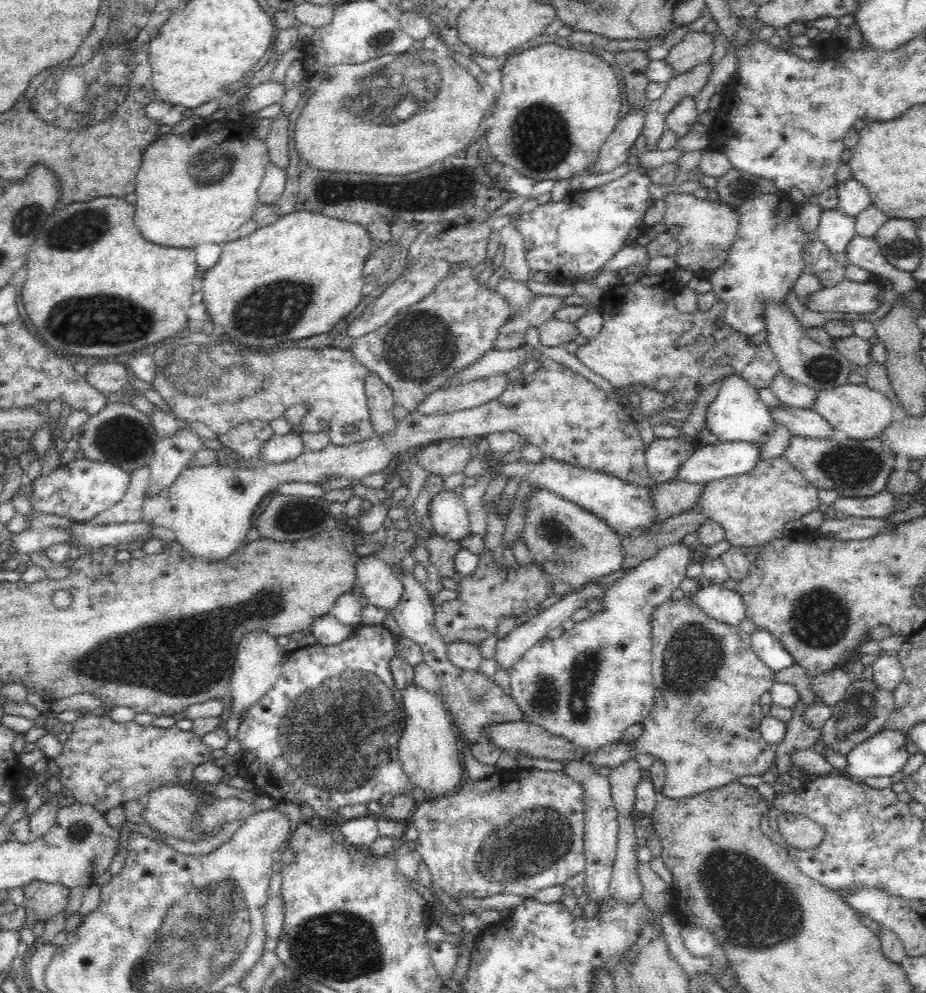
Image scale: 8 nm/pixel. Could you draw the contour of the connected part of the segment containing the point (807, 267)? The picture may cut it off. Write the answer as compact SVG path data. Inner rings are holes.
M812 238L802 246L804 270L822 283L823 287L833 287L844 279L844 264L848 259L844 252L832 252L819 238Z

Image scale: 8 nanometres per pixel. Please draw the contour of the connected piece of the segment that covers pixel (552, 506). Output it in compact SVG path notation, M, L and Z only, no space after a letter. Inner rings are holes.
M532 491L531 494L521 539L529 546L533 562L548 574L555 594L564 594L571 589L582 587L590 580L606 576L622 566L622 537L604 521L550 491Z

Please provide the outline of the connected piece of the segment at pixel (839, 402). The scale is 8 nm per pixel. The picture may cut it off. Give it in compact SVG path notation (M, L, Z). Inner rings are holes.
M847 383L828 390L818 390L811 409L822 416L826 424L831 426L831 429L836 432L844 432L847 438L854 440L877 437L898 416L886 396L863 384Z

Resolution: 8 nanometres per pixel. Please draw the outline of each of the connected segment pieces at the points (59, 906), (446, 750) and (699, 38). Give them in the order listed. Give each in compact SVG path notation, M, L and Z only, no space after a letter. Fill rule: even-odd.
M32 880L24 884L26 923L31 928L37 921L46 921L65 911L70 888L58 883Z
M415 683L406 684L406 688L402 688L400 693L402 693L402 708L406 718L397 747L405 776L416 788L430 794L431 799L456 791L465 781L466 776L458 756L457 729L453 719L448 718L447 708L441 696Z
M688 32L670 49L665 61L673 74L688 72L695 66L708 63L714 52L714 42L712 32Z

